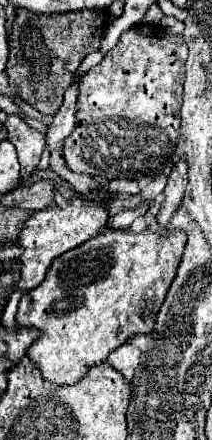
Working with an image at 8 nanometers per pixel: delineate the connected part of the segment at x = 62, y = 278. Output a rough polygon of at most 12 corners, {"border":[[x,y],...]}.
{"border":[[106,228],[56,258],[18,326],[74,384],[154,330],[184,230]]}

